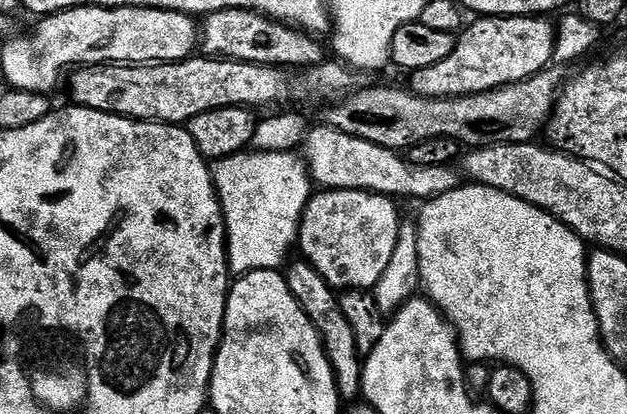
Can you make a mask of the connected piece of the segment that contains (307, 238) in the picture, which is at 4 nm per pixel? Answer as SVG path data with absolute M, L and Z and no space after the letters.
M321 190L310 195L305 213L301 215L299 233L299 252L308 263L334 290L372 290L383 278L383 270L387 270L387 262L391 262L391 254L397 245L397 208L388 196L379 196L371 192L355 190Z

